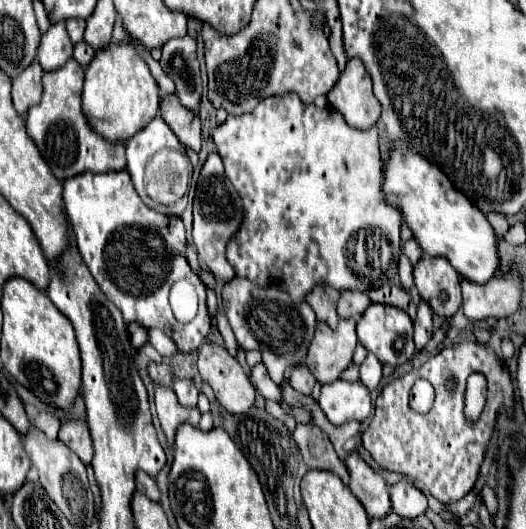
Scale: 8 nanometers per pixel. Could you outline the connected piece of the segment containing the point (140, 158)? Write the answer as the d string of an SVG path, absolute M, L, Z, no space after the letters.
M157 116L153 122L147 124L147 128L139 130L137 136L133 136L129 140L129 148L127 148L127 170L131 174L131 180L135 184L135 190L137 194L143 198L143 202L149 206L149 208L155 208L159 212L165 212L169 214L171 206L161 206L157 204L155 200L149 198L149 194L145 192L145 166L149 162L149 158L163 150L163 148L169 148L169 150L177 150L177 152L183 152L183 146L181 142L177 140L177 136L171 132L171 128L165 124L165 120L161 116Z

